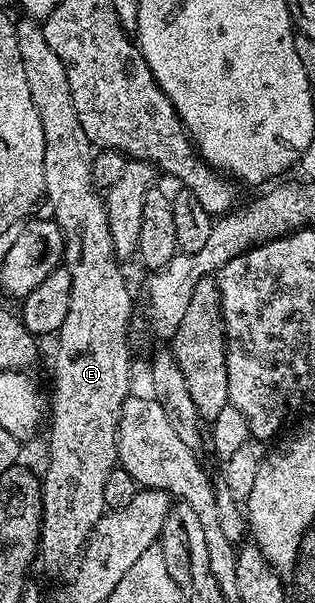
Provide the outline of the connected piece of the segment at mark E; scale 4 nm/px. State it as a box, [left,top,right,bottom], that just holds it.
[16,19,131,565]

